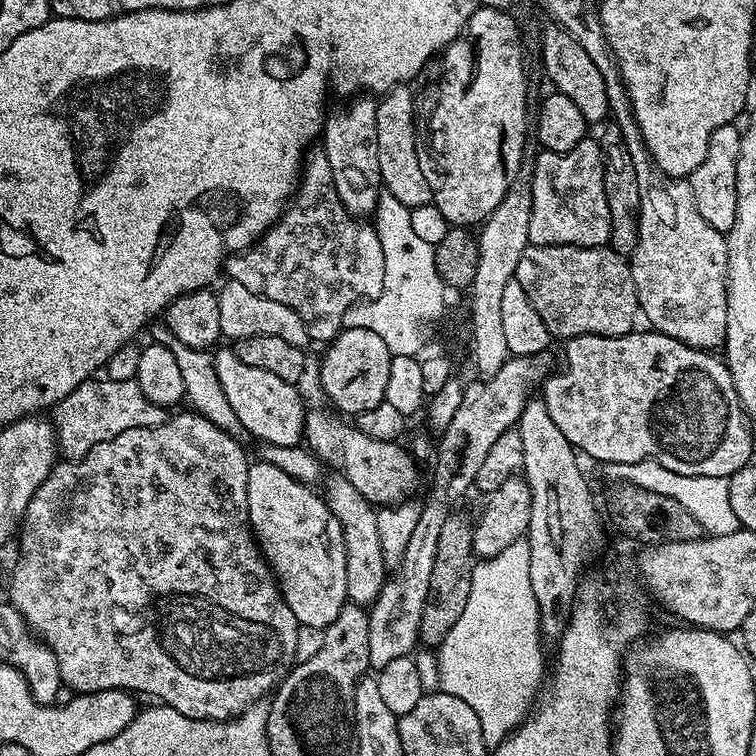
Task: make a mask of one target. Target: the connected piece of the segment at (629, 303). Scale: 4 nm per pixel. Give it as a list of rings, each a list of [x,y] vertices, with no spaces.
[[[529,244],[518,261],[514,279],[518,286],[522,286],[522,290],[526,290],[530,306],[538,310],[538,318],[542,318],[542,322],[553,337],[624,336],[637,327],[636,316],[638,320],[640,303],[632,277],[632,265],[610,246],[579,248],[569,244],[554,246]]]

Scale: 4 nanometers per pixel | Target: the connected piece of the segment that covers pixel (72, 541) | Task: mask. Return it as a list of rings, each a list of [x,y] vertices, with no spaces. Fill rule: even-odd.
[[[185,410],[177,416],[169,415],[158,426],[149,428],[135,428],[134,430],[125,430],[124,433],[118,434],[118,438],[110,438],[106,442],[98,442],[94,450],[90,450],[81,460],[65,459],[58,462],[52,468],[52,473],[34,490],[34,498],[30,498],[28,509],[24,512],[22,521],[22,531],[20,536],[20,561],[12,568],[12,581],[8,584],[8,596],[16,613],[20,616],[21,621],[33,632],[35,639],[43,644],[51,652],[52,656],[58,662],[60,679],[65,689],[73,688],[73,693],[81,692],[101,692],[111,688],[123,688],[125,690],[137,690],[144,688],[148,696],[153,696],[153,701],[159,702],[163,707],[178,710],[178,714],[186,714],[186,718],[195,720],[231,720],[232,717],[245,712],[251,704],[257,703],[264,698],[266,692],[271,693],[279,685],[280,681],[288,675],[290,669],[297,663],[296,651],[298,650],[298,630],[301,625],[294,618],[290,611],[290,606],[282,598],[280,589],[276,583],[275,576],[272,575],[272,569],[269,568],[267,560],[264,559],[263,552],[252,534],[252,523],[248,520],[248,503],[246,502],[246,478],[248,477],[248,466],[250,457],[244,453],[242,445],[236,441],[237,437],[230,432],[224,432],[214,422],[210,422],[205,416],[199,416],[197,412]]]

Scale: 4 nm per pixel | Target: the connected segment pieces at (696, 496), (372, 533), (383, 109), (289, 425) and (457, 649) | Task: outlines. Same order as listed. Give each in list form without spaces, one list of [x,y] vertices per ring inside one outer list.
[[[643,460],[633,464],[610,464],[606,472],[612,482],[623,482],[625,485],[650,490],[654,494],[662,494],[666,498],[674,498],[678,506],[686,506],[694,518],[710,536],[725,536],[734,534],[741,529],[738,517],[730,506],[730,486],[728,477],[706,478],[705,476],[687,476],[686,474],[674,474],[674,470],[666,470],[657,460]]]
[[[343,474],[335,475],[329,478],[328,485],[322,489],[322,495],[334,518],[338,518],[342,526],[348,600],[361,606],[371,606],[378,598],[386,581],[382,542],[378,539],[377,509],[369,500],[362,498],[358,490],[354,490],[354,486]]]
[[[407,83],[397,84],[379,97],[376,105],[376,121],[378,122],[378,170],[383,191],[389,192],[402,202],[404,207],[413,209],[432,203],[432,181],[429,173],[424,173],[420,165],[420,152],[416,149],[416,104],[412,101],[412,92]]]
[[[220,346],[215,349],[212,362],[218,374],[218,382],[222,382],[222,390],[226,399],[234,409],[241,429],[258,439],[265,445],[286,446],[295,448],[304,440],[304,418],[306,403],[300,397],[300,388],[290,382],[282,382],[270,370],[258,370],[255,366],[246,366],[242,358],[238,358],[235,347]]]
[[[521,538],[506,546],[502,554],[489,556],[474,564],[466,610],[438,647],[440,688],[462,698],[462,702],[466,702],[466,706],[478,714],[482,738],[490,750],[512,735],[534,707],[536,691],[544,676],[544,652],[540,649],[540,640],[538,598],[534,598],[534,586],[530,584],[530,546],[527,539]]]

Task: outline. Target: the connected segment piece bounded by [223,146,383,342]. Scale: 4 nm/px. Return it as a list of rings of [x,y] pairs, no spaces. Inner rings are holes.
[[[312,146],[304,153],[298,183],[290,203],[280,214],[280,219],[243,252],[225,259],[223,271],[227,279],[242,282],[250,294],[270,298],[270,302],[282,302],[290,306],[308,331],[309,341],[331,342],[343,329],[342,316],[361,301],[374,301],[383,284],[383,254],[378,234],[371,223],[352,216],[334,190],[334,178],[330,174],[330,162],[323,147]]]

